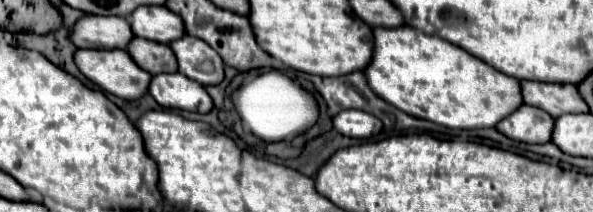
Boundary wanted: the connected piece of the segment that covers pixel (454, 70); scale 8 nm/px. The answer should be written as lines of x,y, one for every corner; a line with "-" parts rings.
408,25
374,29
374,57
364,73
372,91
384,101
412,117
450,129
496,127
524,103
516,77
502,75
468,51

